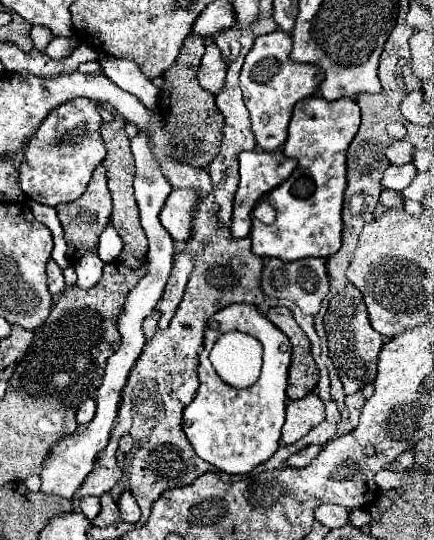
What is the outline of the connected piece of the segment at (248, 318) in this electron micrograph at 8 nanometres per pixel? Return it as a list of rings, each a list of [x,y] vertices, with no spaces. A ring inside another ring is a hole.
[[[231,304],[211,316],[205,328],[203,352],[199,354],[199,388],[191,404],[187,404],[183,410],[183,432],[187,434],[199,458],[227,474],[247,474],[277,452],[281,428],[285,422],[285,388],[289,360],[289,338],[277,326],[273,326],[253,304]],[[231,330],[251,334],[263,344],[261,376],[251,388],[231,388],[229,384],[223,384],[209,362],[209,352],[215,340]]]

